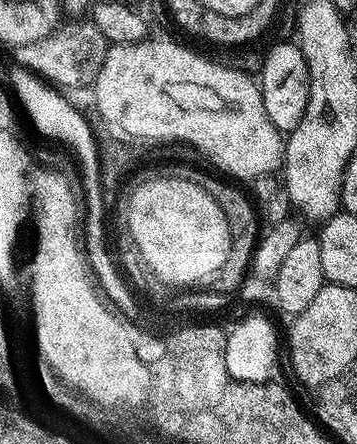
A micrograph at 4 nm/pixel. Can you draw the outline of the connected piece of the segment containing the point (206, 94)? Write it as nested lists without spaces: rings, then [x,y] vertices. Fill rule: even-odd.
[[[148,39],[146,41],[138,41],[132,45],[126,43],[112,44],[101,73],[94,83],[93,93],[95,93],[94,108],[100,109],[111,121],[120,122],[123,132],[128,138],[138,139],[143,143],[147,143],[147,141],[184,141],[185,144],[192,145],[197,152],[204,153],[216,165],[214,168],[228,178],[239,179],[235,177],[248,177],[248,179],[254,179],[263,174],[274,174],[282,166],[285,137],[277,127],[273,127],[273,123],[269,123],[269,119],[265,115],[263,92],[259,90],[258,80],[252,74],[250,77],[249,74],[242,73],[239,69],[230,69],[227,65],[218,65],[217,62],[210,61],[209,58],[202,57],[201,54],[194,53],[193,50],[186,49],[185,46],[178,45],[175,41],[154,41],[154,39]]]

